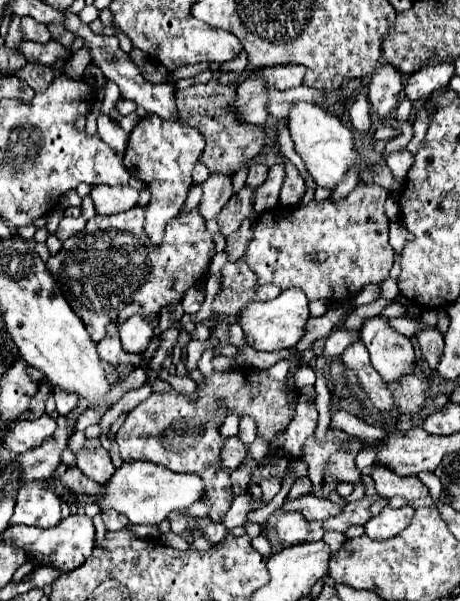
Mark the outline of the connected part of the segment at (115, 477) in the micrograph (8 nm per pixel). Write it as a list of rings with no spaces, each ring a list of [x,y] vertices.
[[[146,460],[124,462],[112,474],[112,478],[106,484],[102,484],[102,490],[98,494],[74,492],[74,490],[66,490],[62,494],[56,490],[52,480],[48,480],[46,488],[50,488],[66,504],[82,504],[84,506],[84,504],[96,502],[102,508],[102,512],[118,510],[120,514],[128,516],[130,524],[150,524],[150,526],[160,524],[170,512],[174,512],[178,508],[188,508],[190,504],[194,504],[196,500],[202,498],[202,478],[198,478],[198,474],[176,474],[160,464],[146,462]]]

